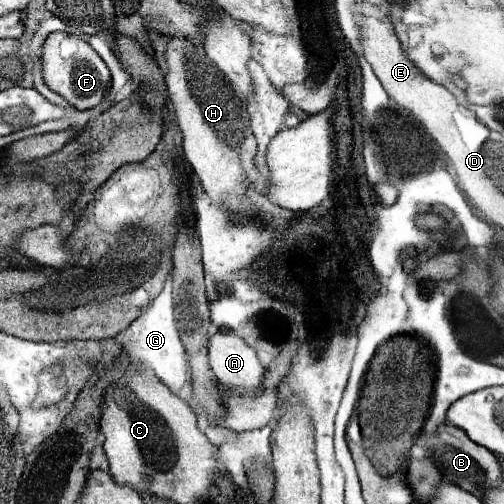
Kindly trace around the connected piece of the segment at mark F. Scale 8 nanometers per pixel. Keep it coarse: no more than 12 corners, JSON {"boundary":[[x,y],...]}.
{"boundary":[[50,33],[42,79],[76,109],[100,105],[110,73],[78,35]]}

